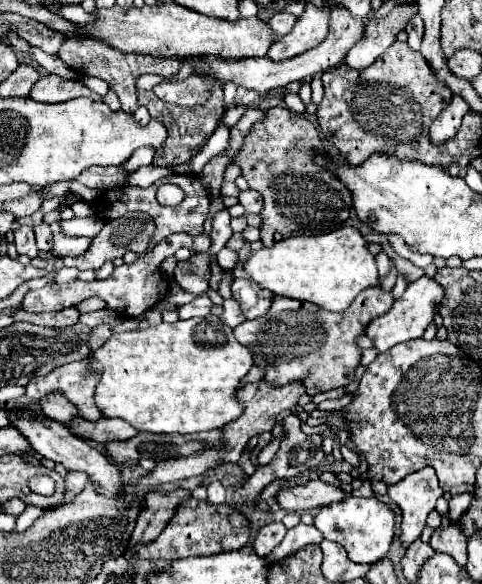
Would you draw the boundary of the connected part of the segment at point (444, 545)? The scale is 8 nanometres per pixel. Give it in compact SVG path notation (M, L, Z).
M450 521L448 527L436 529L432 533L430 545L434 551L442 551L454 557L458 565L466 565L466 537L462 537L462 529L458 529L458 521Z

